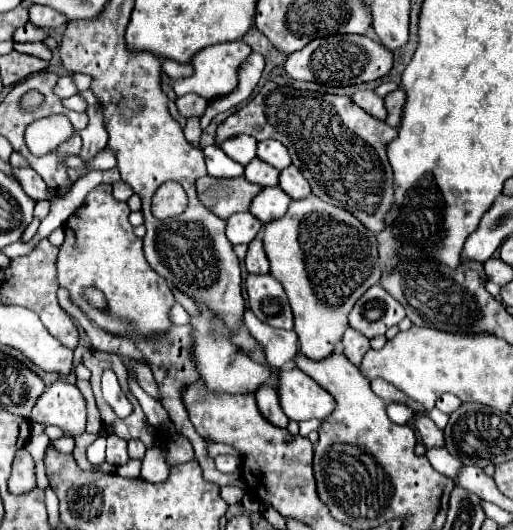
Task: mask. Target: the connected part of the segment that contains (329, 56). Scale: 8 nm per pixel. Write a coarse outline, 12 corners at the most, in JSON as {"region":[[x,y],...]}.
{"region":[[365,35],[313,39],[291,53],[295,81],[359,85],[393,53]]}

